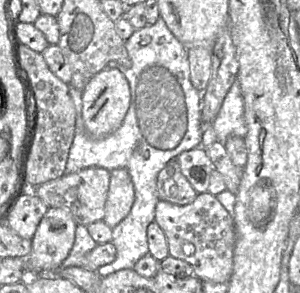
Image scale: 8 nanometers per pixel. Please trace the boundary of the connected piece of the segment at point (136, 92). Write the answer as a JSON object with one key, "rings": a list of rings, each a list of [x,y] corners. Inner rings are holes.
{"rings":[[[160,16],[153,25],[137,29],[125,41],[131,60],[130,67],[110,61],[108,68],[121,71],[129,82],[131,102],[121,126],[104,138],[91,136],[82,118],[82,92],[69,87],[75,107],[75,135],[64,174],[89,167],[112,171],[124,168],[131,176],[135,200],[129,214],[112,230],[112,243],[117,250],[116,259],[99,267],[101,277],[122,269],[132,269],[137,261],[149,253],[148,225],[155,221],[155,208],[159,201],[157,176],[160,170],[180,153],[196,147],[207,148],[216,141],[225,143],[230,136],[244,138],[247,125],[244,117],[244,99],[236,79],[224,98],[212,124],[204,125],[201,119],[201,96],[191,83],[187,48],[173,35]]]}

